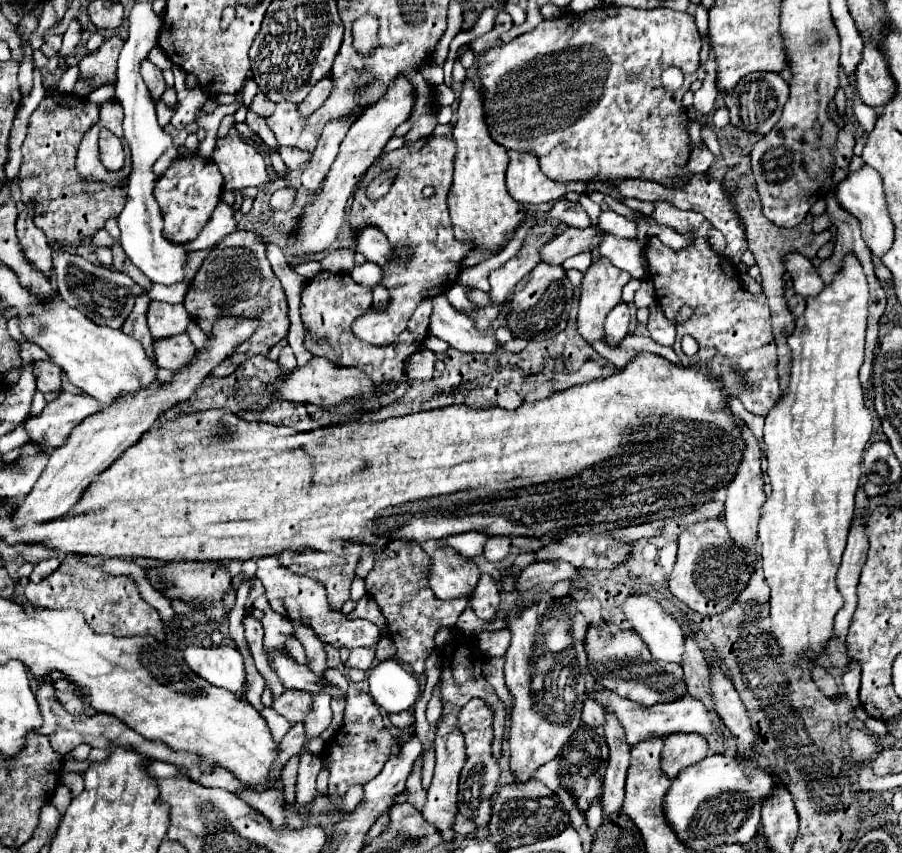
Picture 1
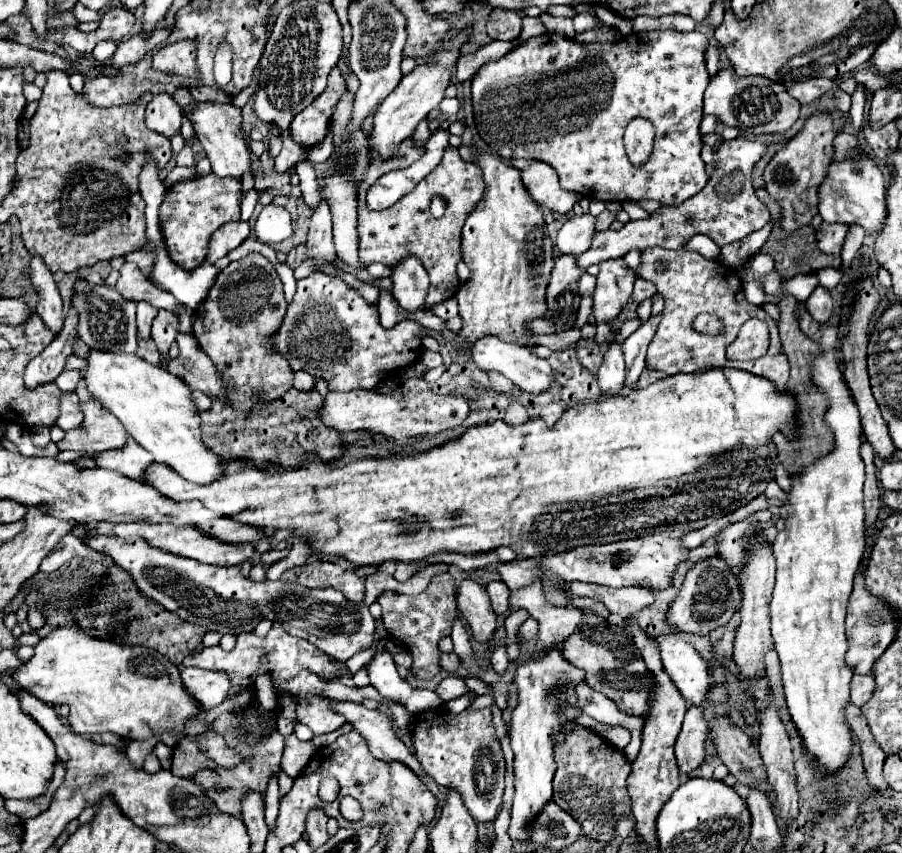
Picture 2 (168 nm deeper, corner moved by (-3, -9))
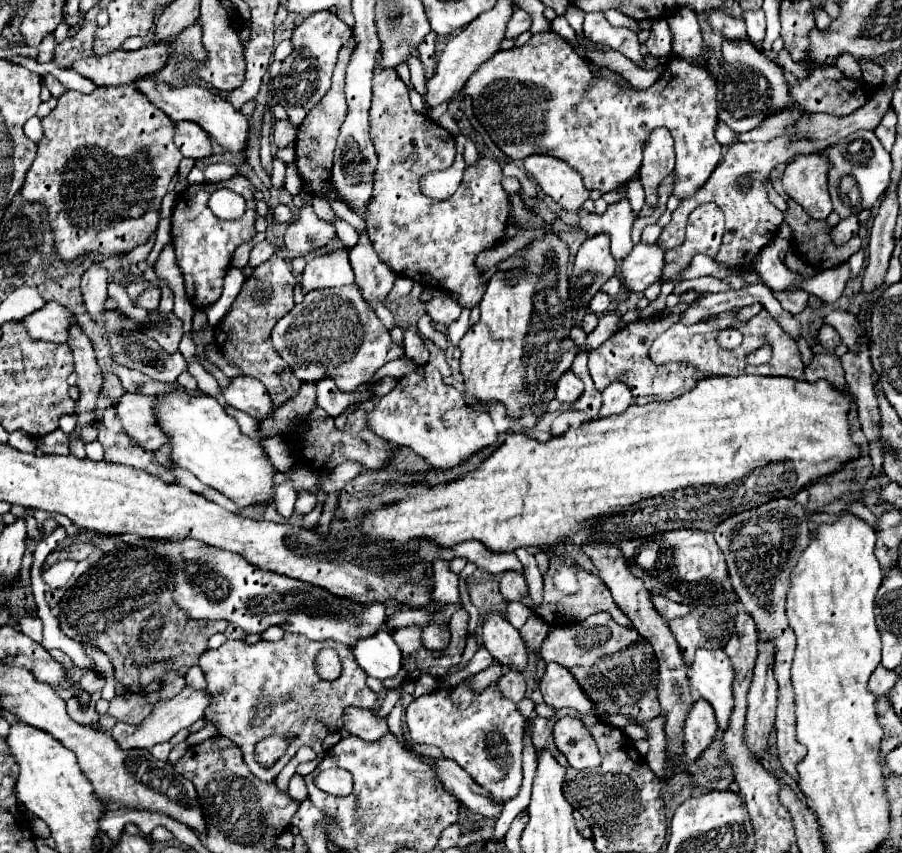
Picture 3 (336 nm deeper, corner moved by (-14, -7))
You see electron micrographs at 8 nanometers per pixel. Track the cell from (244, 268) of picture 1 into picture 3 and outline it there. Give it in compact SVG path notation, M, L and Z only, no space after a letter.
M274 254L268 262L260 264L252 278L248 278L242 286L242 292L238 294L232 310L228 316L214 328L214 336L218 346L222 348L226 360L234 366L238 366L246 376L258 378L266 390L272 396L272 402L276 406L282 406L290 398L294 398L300 390L300 380L294 376L292 368L278 356L276 348L272 346L270 332L274 324L286 316L294 308L294 286L296 278L290 270L290 266Z

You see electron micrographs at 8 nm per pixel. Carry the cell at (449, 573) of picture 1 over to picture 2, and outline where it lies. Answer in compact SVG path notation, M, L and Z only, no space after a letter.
M465 578L457 588L455 602L457 602L457 610L459 610L461 618L469 624L475 640L479 640L479 642L489 640L495 632L497 616L489 604L487 590L481 584L477 584L475 580Z

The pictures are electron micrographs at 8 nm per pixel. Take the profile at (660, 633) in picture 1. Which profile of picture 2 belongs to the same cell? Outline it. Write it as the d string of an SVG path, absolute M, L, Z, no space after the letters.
M663 632L653 638L659 648L663 670L669 674L683 698L695 706L701 704L709 690L707 664L683 634Z

